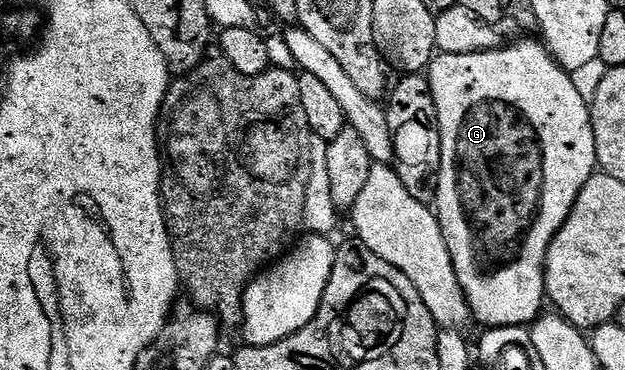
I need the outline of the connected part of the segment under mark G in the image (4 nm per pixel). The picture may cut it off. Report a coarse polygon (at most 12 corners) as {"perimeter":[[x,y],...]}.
{"perimeter":[[541,41],[428,67],[436,213],[486,328],[543,313],[598,157]]}

